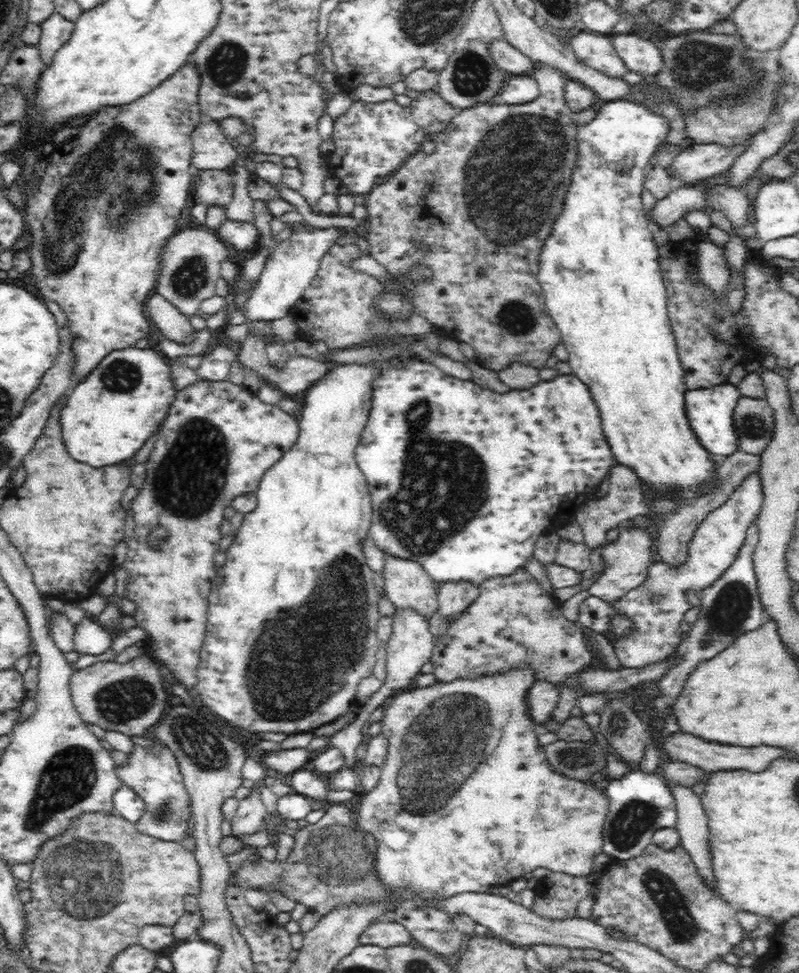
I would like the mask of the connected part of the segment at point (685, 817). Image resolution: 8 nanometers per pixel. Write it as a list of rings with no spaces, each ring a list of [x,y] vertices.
[[[669,787],[676,799],[678,820],[676,828],[681,836],[681,846],[692,857],[700,875],[708,885],[715,886],[712,871],[712,854],[709,846],[708,823],[699,797],[688,788]]]

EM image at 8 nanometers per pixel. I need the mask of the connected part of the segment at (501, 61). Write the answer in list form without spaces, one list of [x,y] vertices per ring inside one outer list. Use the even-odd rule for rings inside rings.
[[[504,38],[487,42],[489,58],[508,75],[529,74],[536,63]]]

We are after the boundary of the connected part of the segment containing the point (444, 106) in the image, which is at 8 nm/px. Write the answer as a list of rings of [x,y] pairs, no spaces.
[[[434,90],[421,93],[416,100],[410,102],[409,109],[416,124],[431,138],[434,134],[442,132],[460,111],[448,104],[440,93],[436,94]]]

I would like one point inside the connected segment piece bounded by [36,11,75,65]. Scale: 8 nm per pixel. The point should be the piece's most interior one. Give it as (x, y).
(56, 29)

